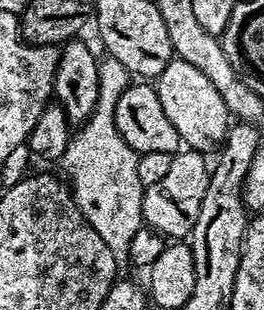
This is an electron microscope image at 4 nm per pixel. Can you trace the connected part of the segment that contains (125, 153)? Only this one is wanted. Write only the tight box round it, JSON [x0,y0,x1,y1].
[60,56,144,264]

